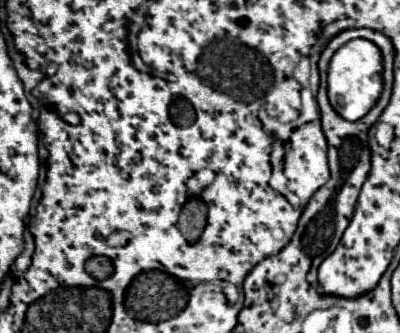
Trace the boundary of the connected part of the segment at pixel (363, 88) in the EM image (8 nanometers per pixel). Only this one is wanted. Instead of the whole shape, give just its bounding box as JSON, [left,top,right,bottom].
[329,39,383,121]

